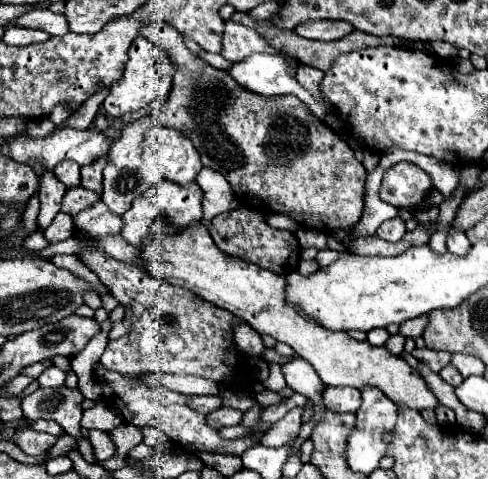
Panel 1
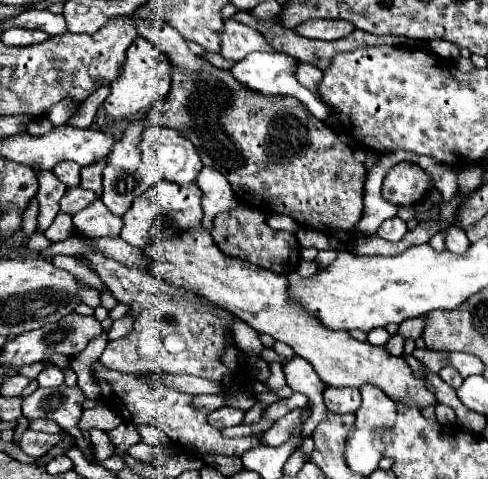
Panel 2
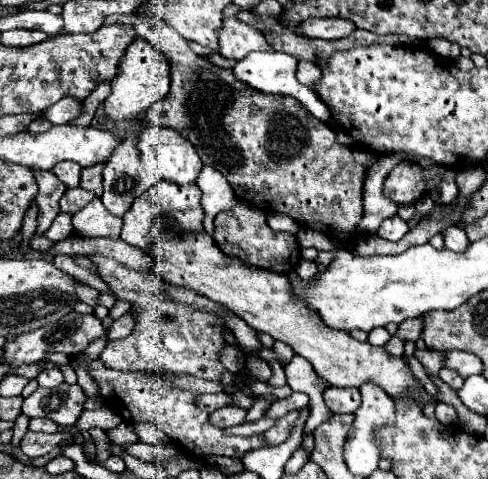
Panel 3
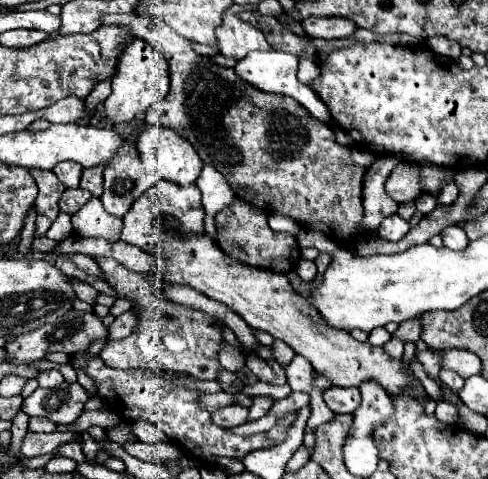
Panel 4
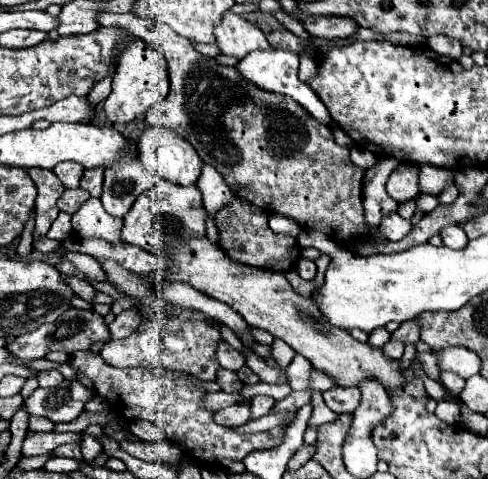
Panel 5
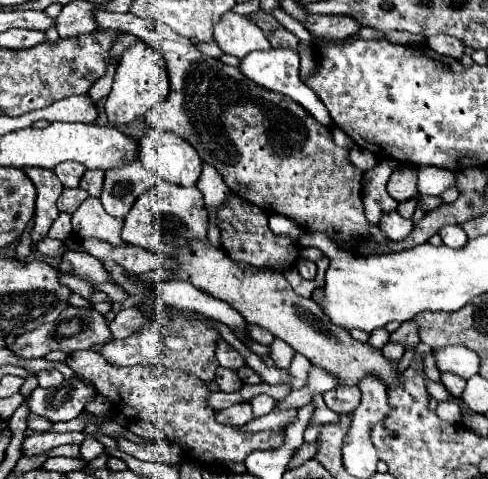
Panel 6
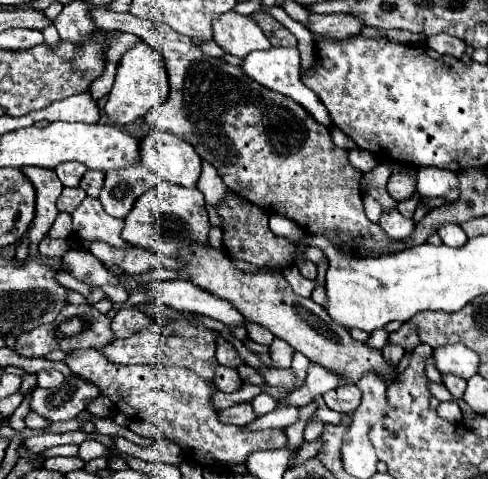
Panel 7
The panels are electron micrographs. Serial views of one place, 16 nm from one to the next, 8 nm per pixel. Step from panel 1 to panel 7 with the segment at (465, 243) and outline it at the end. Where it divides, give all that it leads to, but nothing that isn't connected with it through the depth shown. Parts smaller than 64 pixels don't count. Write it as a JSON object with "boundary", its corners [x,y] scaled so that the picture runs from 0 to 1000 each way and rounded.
{"boundary":[[[906,468],[898,476],[898,493],[906,497],[906,505],[914,514],[947,514],[959,501],[959,493],[943,476],[943,468]]]}

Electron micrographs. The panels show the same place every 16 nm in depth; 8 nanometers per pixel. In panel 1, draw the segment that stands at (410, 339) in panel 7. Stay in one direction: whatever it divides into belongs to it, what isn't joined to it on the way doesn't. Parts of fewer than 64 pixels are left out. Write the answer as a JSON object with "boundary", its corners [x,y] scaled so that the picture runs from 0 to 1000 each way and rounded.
{"boundary":[[[857,660],[857,664],[844,664],[844,668],[828,672],[828,676],[820,676],[820,701],[852,710],[857,701],[865,701],[865,693],[873,685],[873,672],[877,672],[873,660]]]}

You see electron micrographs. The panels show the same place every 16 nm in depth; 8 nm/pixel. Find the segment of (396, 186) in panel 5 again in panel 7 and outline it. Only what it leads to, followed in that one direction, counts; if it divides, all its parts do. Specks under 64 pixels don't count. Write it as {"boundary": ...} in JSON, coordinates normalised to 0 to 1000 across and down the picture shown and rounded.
{"boundary":[[[824,359],[824,363],[803,363],[795,376],[795,405],[820,422],[852,401],[852,363],[848,359]]]}

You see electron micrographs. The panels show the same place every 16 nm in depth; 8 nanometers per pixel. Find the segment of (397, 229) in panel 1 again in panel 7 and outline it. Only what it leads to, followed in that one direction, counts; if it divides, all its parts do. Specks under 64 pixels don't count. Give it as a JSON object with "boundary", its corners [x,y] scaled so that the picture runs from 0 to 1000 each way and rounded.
{"boundary":[[[799,434],[799,438],[787,438],[783,451],[779,451],[779,472],[791,480],[791,489],[807,501],[828,501],[832,493],[840,493],[844,484],[844,463],[840,455],[828,455],[816,434]]]}

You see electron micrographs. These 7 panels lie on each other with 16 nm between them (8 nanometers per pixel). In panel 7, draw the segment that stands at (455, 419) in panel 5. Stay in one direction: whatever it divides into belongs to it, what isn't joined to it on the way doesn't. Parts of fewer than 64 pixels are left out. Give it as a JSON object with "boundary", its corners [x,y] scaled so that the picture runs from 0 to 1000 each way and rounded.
{"boundary":[[[904,839],[893,854],[895,864],[920,881],[945,881],[949,875],[943,850],[934,839]]]}

